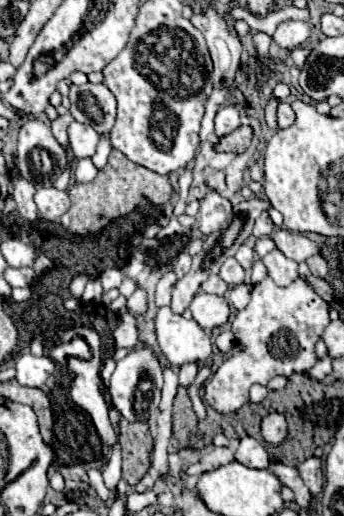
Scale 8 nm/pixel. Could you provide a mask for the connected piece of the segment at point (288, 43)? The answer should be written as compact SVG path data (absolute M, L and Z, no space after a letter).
M287 20L281 22L273 34L273 40L287 50L293 50L297 46L301 46L307 38L311 36L311 28L307 22L301 20Z

